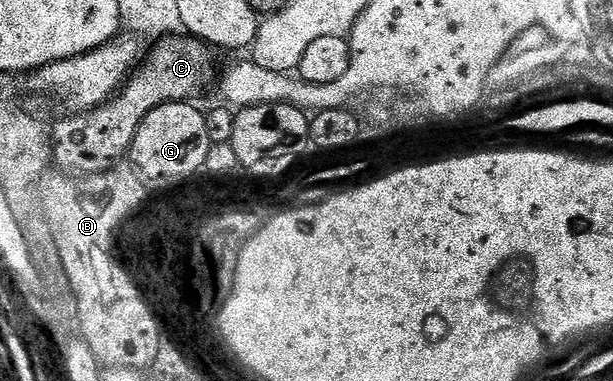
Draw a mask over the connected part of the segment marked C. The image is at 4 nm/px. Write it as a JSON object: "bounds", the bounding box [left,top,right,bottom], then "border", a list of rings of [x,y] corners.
{"bounds":[51,36,215,176],"border":[[[172,36],[172,37],[162,37],[160,41],[158,41],[157,47],[154,48],[153,51],[146,53],[144,55],[143,61],[136,67],[135,70],[126,78],[124,85],[121,86],[119,90],[109,99],[109,101],[103,103],[101,106],[95,107],[93,110],[89,111],[89,113],[74,113],[72,116],[65,116],[65,119],[62,122],[57,122],[54,126],[51,126],[51,158],[54,163],[57,162],[62,171],[68,172],[73,176],[88,176],[90,174],[102,174],[103,171],[110,169],[111,164],[117,164],[122,161],[121,158],[130,153],[133,148],[133,141],[135,140],[135,132],[139,128],[139,124],[143,119],[146,118],[148,114],[150,114],[156,106],[162,106],[164,102],[189,102],[190,100],[197,100],[193,98],[197,98],[201,93],[204,92],[205,89],[208,88],[209,85],[214,85],[215,82],[215,74],[213,78],[213,54],[214,51],[210,49],[205,42],[201,41],[198,38],[192,36]]]}

